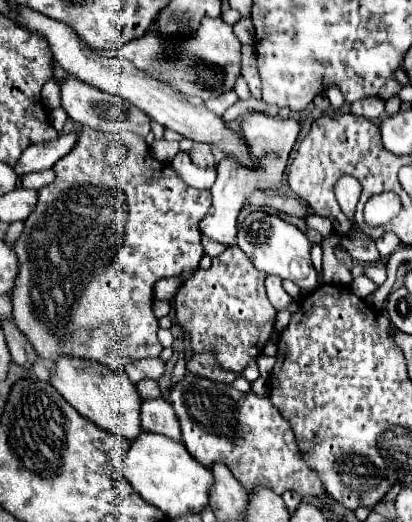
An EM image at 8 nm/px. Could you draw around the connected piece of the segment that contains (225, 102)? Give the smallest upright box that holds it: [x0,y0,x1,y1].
[205,91,237,115]

